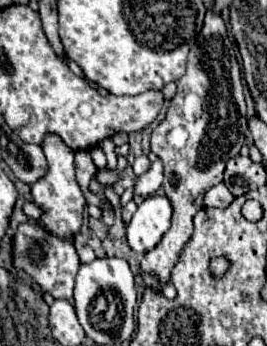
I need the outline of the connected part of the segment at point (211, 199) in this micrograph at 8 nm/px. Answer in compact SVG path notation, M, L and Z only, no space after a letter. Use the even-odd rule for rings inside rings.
M221 182L215 187L211 187L205 195L205 205L207 207L227 207L235 199L233 194L227 189L226 185Z

